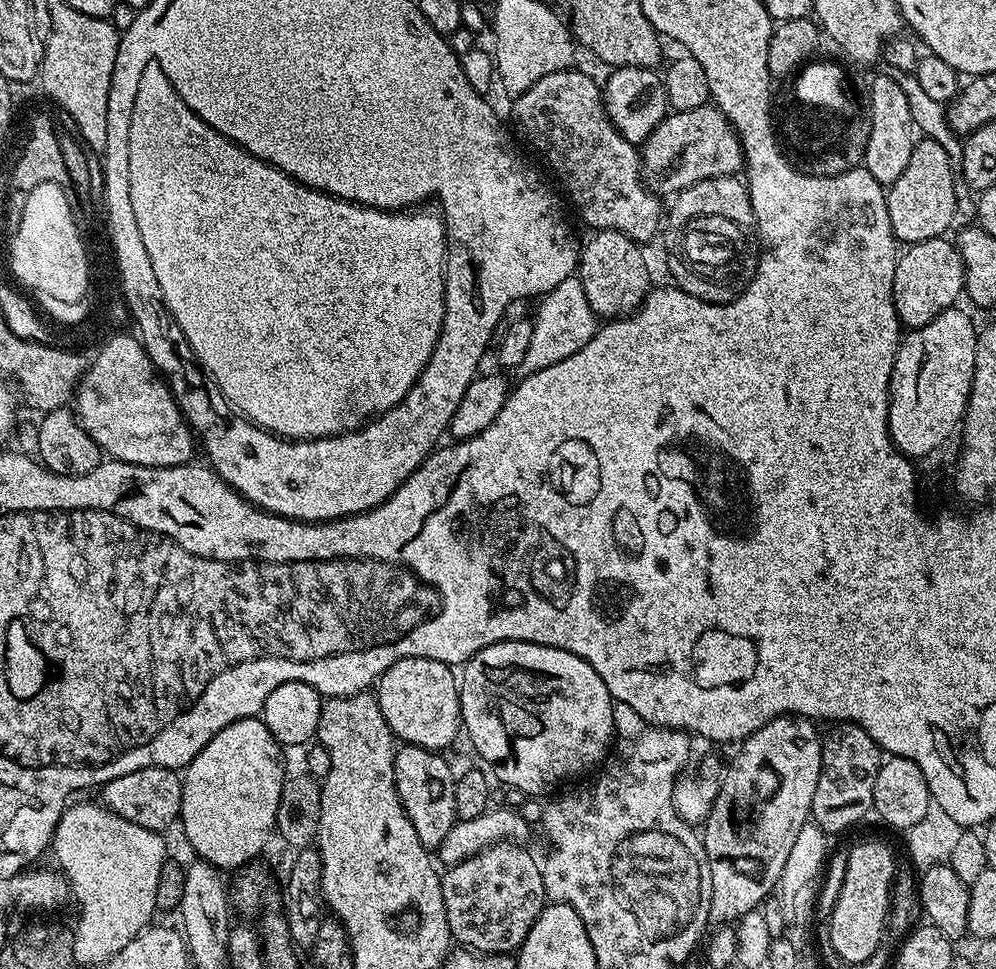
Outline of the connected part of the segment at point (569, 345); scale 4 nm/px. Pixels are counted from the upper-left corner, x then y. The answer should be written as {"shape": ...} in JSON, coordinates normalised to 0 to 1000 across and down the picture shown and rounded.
{"shape":[[[573,285],[568,290],[562,291],[541,311],[541,314],[540,324],[536,326],[534,335],[536,344],[532,351],[532,360],[528,363],[524,376],[518,381],[519,387],[524,390],[558,377],[579,364],[591,353],[600,337],[600,328],[592,320],[581,286]]]}

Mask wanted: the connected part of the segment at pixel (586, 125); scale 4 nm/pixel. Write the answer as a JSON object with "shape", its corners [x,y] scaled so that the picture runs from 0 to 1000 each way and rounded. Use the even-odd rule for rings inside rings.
{"shape":[[[567,72],[564,74],[557,74],[556,76],[548,76],[548,80],[540,80],[540,85],[536,85],[536,89],[529,91],[523,99],[517,100],[514,116],[518,119],[518,128],[524,135],[530,139],[530,144],[539,153],[540,156],[546,160],[546,165],[552,172],[558,176],[560,185],[566,189],[566,194],[570,197],[572,205],[578,209],[578,215],[582,218],[582,223],[591,231],[591,236],[601,237],[604,235],[611,235],[612,237],[620,237],[630,241],[634,248],[640,250],[648,250],[647,248],[660,247],[661,240],[665,235],[665,215],[663,219],[663,211],[665,211],[664,203],[660,202],[658,198],[652,198],[647,192],[646,186],[643,184],[643,158],[640,150],[629,147],[629,142],[624,142],[624,138],[614,129],[612,122],[606,112],[606,100],[604,98],[604,91],[601,86],[597,87],[592,79],[586,74],[578,74],[579,72]]]}

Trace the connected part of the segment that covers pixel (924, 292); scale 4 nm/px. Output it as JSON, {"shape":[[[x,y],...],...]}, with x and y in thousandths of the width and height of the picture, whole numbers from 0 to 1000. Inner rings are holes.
{"shape":[[[952,246],[927,248],[911,253],[901,263],[896,311],[900,327],[909,340],[915,341],[930,336],[940,325],[957,317],[960,309],[968,301],[968,272],[964,259]]]}

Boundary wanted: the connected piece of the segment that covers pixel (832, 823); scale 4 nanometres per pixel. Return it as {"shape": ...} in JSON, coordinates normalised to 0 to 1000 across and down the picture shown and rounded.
{"shape":[[[839,745],[825,760],[825,795],[821,799],[821,811],[817,814],[814,849],[830,861],[847,859],[859,850],[870,838],[877,837],[878,803],[886,787],[886,773],[865,749]]]}

